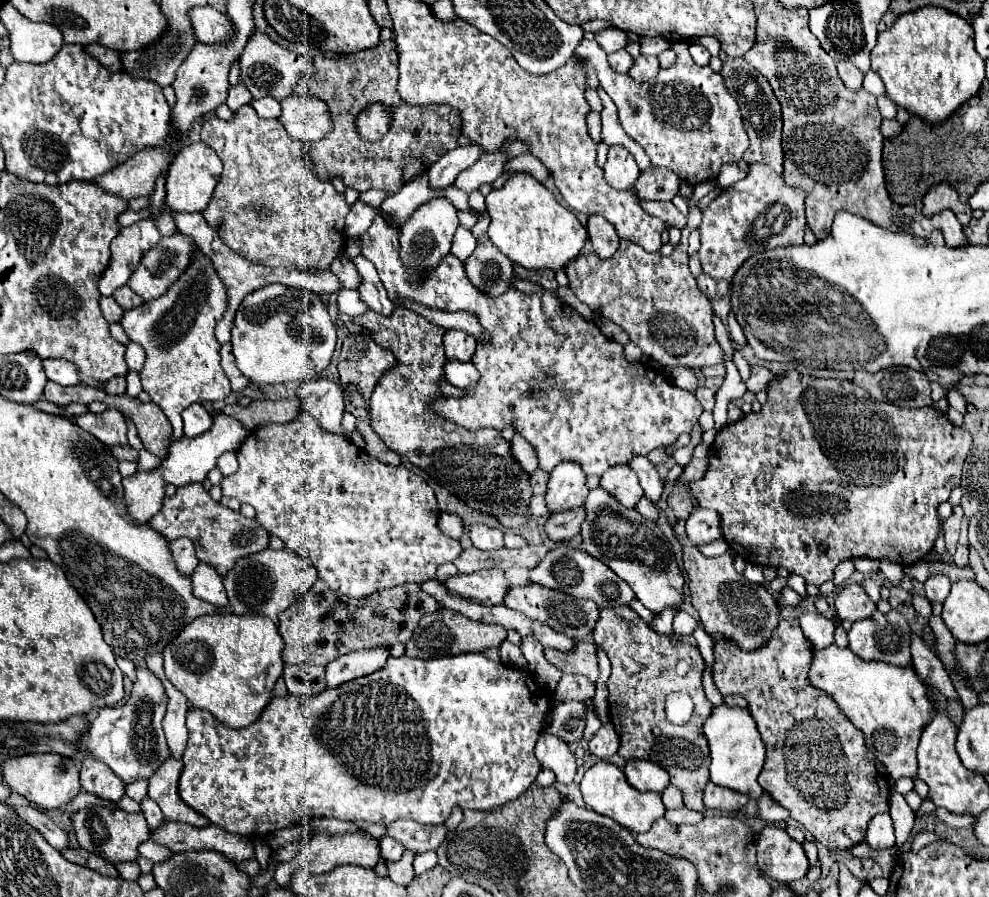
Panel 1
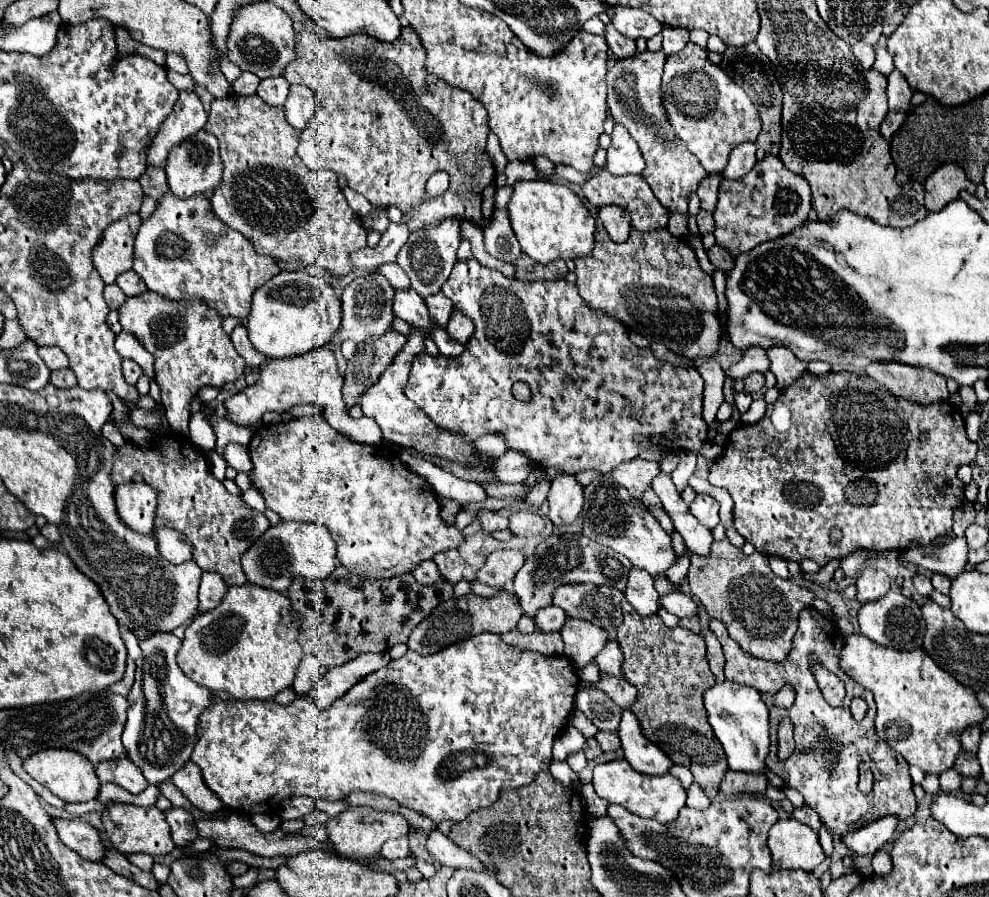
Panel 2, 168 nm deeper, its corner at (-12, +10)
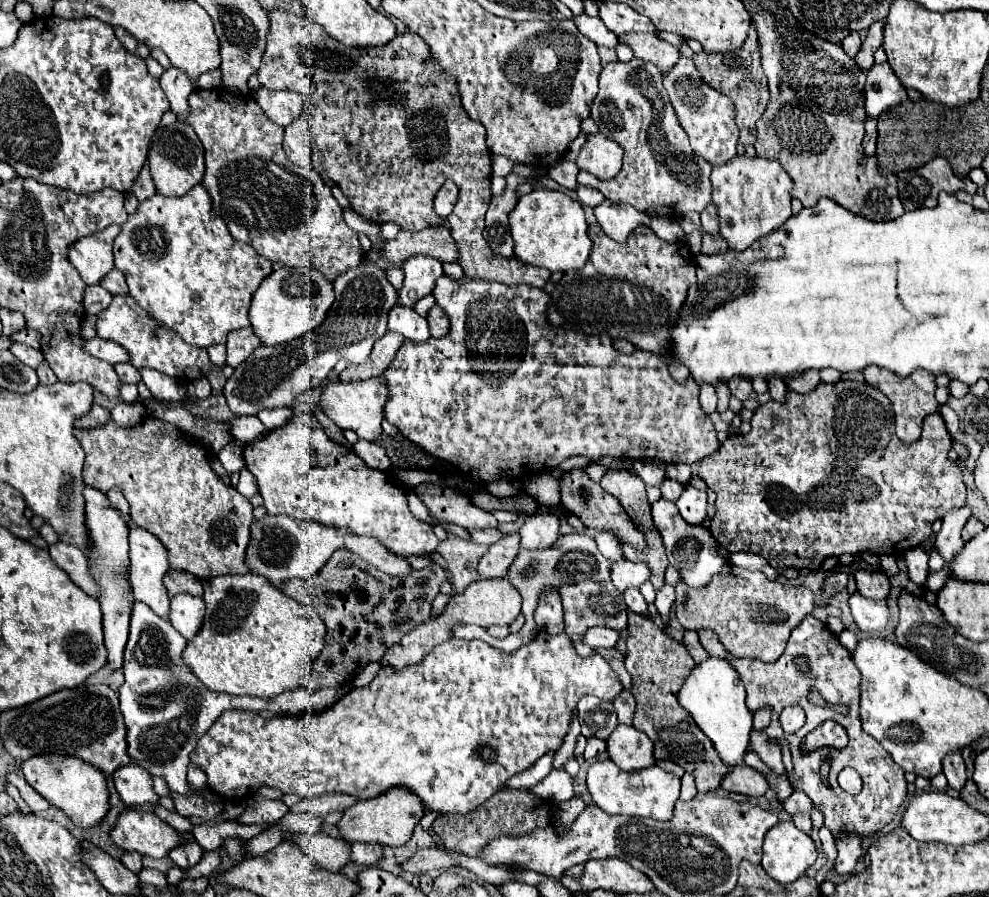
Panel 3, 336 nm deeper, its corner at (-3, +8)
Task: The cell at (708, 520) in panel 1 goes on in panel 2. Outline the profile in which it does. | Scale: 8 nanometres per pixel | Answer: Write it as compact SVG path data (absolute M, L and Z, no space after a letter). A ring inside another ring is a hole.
M698 494L696 500L690 504L690 510L696 516L696 520L702 526L708 526L710 530L720 524L720 520L718 520L718 508L720 508L718 502L712 496L706 496L706 494Z

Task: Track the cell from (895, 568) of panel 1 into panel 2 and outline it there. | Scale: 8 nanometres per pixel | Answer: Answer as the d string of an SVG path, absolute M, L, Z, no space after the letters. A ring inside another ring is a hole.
M916 574L916 576L912 578L912 582L914 582L914 588L916 588L922 596L930 596L930 592L934 590L932 584L930 584L930 578L926 578L926 576L922 576L922 574Z

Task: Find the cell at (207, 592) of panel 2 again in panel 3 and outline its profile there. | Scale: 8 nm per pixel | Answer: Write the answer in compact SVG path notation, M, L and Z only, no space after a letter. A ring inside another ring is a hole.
M177 594L169 604L169 622L179 630L185 640L193 640L203 624L205 602L191 594Z

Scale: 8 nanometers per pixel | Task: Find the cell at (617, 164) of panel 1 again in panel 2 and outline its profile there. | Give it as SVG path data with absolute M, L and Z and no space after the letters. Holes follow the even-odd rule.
M618 122L614 124L606 168L614 176L642 174L644 170L644 156L640 154L640 148L636 146L636 142L632 142L632 136L628 134L628 130L624 130L624 126L620 126Z

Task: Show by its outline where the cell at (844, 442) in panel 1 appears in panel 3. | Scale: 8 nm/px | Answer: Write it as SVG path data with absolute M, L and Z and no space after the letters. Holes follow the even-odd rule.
M841 380L837 384L825 384L821 382L813 392L809 394L797 394L797 392L789 392L787 394L787 402L779 404L775 400L763 404L751 420L751 432L749 434L735 434L729 436L717 452L713 452L711 456L701 460L699 466L699 478L705 480L707 488L713 490L717 494L715 500L715 516L711 518L709 530L713 534L713 538L727 548L729 552L753 552L759 554L763 558L767 558L767 562L773 568L809 568L809 570L819 570L821 562L827 560L829 556L837 554L861 554L861 552L873 552L877 556L881 554L903 554L903 550L915 548L919 546L925 538L929 538L931 534L931 526L935 520L941 520L945 516L945 512L961 508L965 504L965 484L963 484L963 472L959 466L955 466L949 458L947 452L951 448L951 436L943 424L943 418L939 414L927 416L925 418L925 432L921 434L921 438L915 444L903 444L897 434L895 434L895 426L893 426L893 408L887 402L885 396L879 396L879 390L865 384L865 382L855 382L855 380Z

